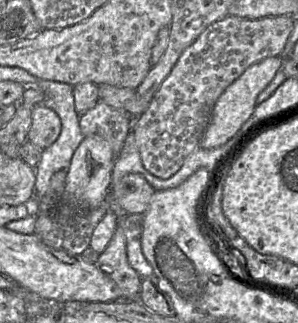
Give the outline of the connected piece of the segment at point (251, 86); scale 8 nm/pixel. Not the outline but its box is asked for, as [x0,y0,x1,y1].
[199,56,282,149]

